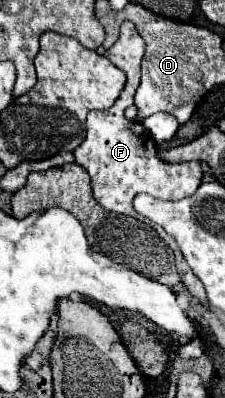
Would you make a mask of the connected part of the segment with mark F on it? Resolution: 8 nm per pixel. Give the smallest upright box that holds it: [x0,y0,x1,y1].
[74,21,202,219]

